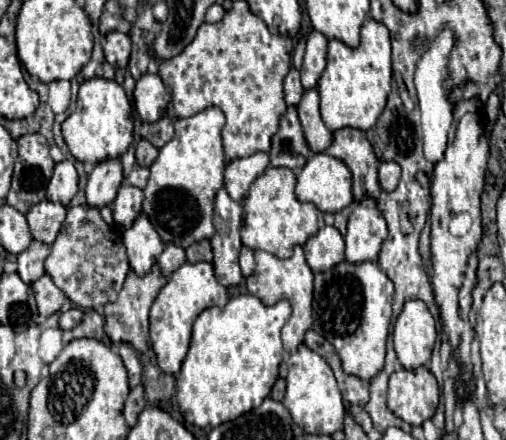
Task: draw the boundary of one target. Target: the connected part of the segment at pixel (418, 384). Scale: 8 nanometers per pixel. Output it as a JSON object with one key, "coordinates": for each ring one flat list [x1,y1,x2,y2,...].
{"coordinates":[[400,368,388,382,388,408,408,424,422,424,432,418,438,406,438,382,426,368]]}

